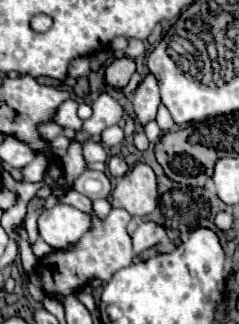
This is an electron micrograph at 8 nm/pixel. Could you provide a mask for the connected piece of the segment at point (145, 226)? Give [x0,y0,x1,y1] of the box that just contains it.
[133,221,167,255]

